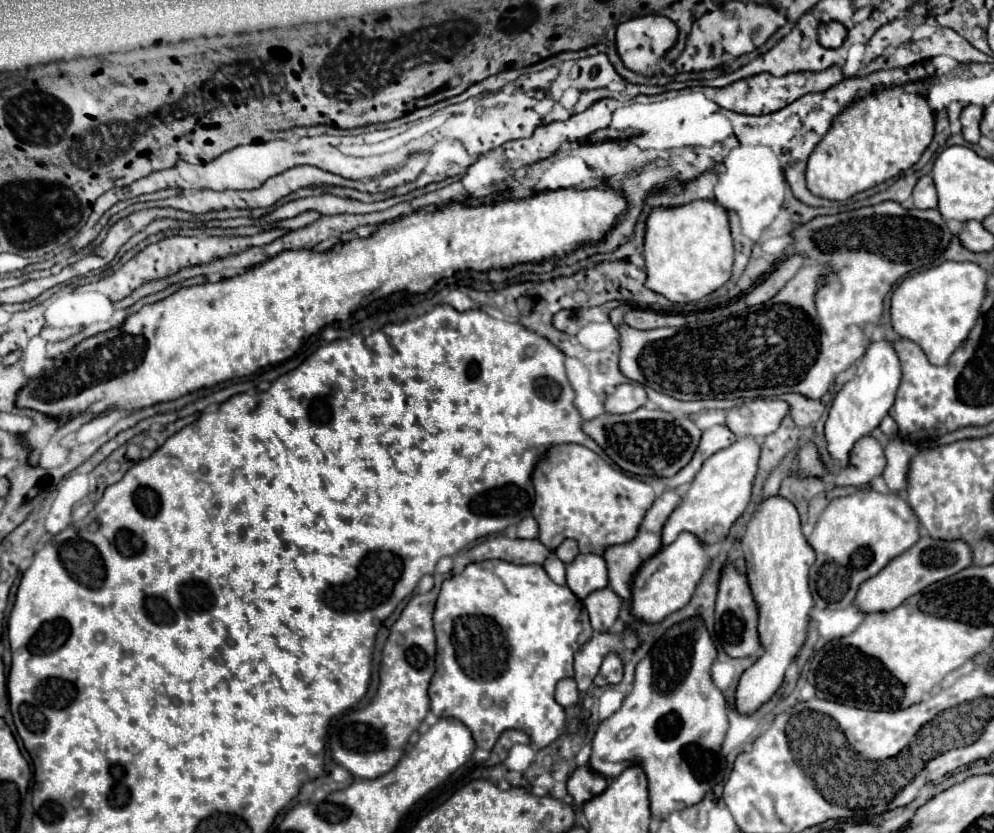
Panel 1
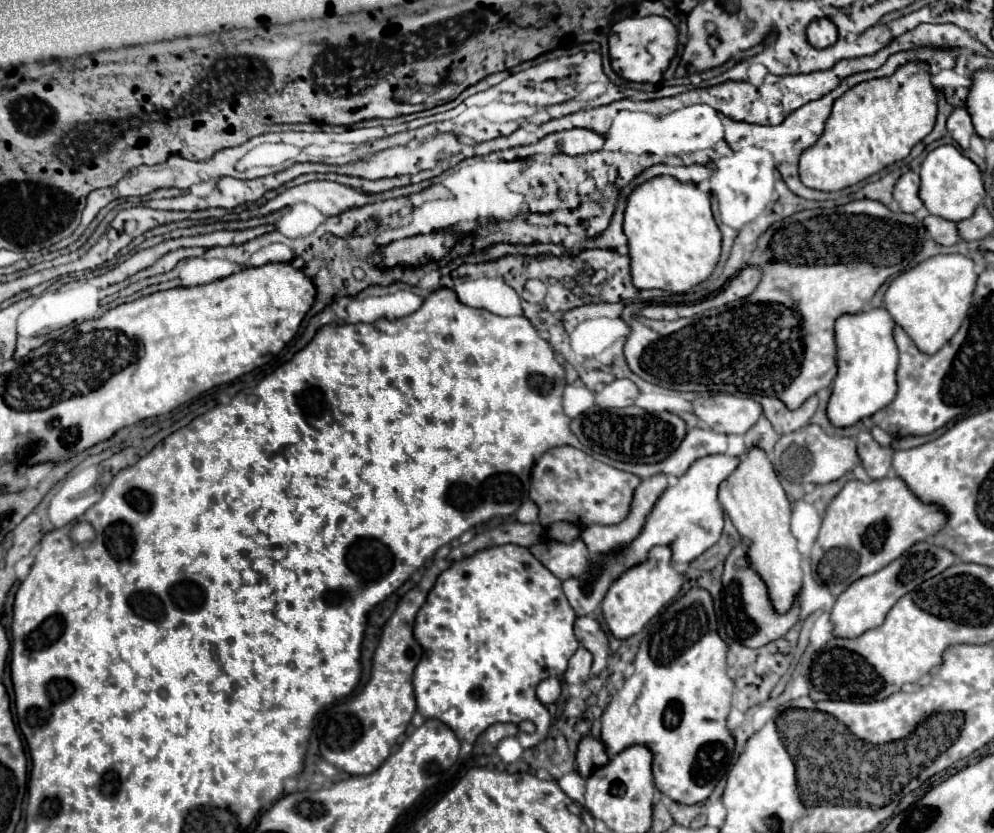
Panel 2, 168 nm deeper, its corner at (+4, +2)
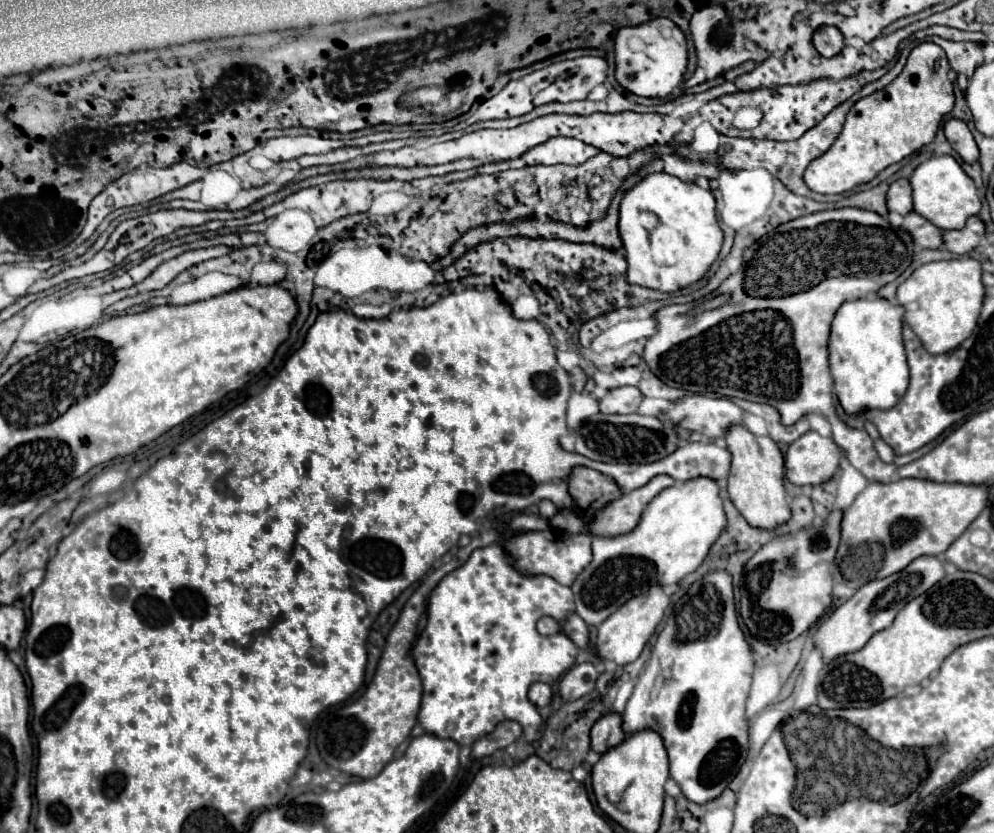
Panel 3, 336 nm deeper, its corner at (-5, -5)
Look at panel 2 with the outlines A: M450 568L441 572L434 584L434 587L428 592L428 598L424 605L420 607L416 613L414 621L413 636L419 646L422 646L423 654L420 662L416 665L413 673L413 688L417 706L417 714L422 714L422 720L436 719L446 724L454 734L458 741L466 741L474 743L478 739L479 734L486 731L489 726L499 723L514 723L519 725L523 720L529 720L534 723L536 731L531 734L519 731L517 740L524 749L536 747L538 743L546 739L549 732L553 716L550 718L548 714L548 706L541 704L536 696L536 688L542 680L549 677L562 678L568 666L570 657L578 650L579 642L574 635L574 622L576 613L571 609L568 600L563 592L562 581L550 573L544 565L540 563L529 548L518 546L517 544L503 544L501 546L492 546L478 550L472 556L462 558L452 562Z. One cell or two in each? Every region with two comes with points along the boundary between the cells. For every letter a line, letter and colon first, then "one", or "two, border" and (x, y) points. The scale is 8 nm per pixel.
A: one

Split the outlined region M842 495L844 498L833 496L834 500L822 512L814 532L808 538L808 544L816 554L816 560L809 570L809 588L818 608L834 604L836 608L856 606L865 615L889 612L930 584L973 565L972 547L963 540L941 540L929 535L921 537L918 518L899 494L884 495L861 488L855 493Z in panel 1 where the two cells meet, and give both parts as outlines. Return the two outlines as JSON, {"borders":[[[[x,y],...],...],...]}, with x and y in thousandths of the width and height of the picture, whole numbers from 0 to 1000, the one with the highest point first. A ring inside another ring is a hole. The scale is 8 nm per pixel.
{"borders":[[[[866,586],[860,592],[847,594],[849,598],[838,595],[839,600],[827,615],[819,639],[813,646],[813,653],[821,665],[821,672],[814,684],[814,706],[823,730],[831,730],[833,725],[839,725],[841,730],[858,727],[867,700],[881,691],[895,672],[918,658],[927,646],[925,624],[912,601],[909,601],[904,593],[889,594],[877,587]]],[[[932,642],[925,646],[918,658],[895,672],[893,678],[887,682],[881,691],[877,691],[867,700],[861,712],[858,727],[861,727],[870,738],[879,735],[894,735],[936,701],[959,691],[977,678],[979,678],[979,660],[974,652],[964,647],[947,648]]]]}

